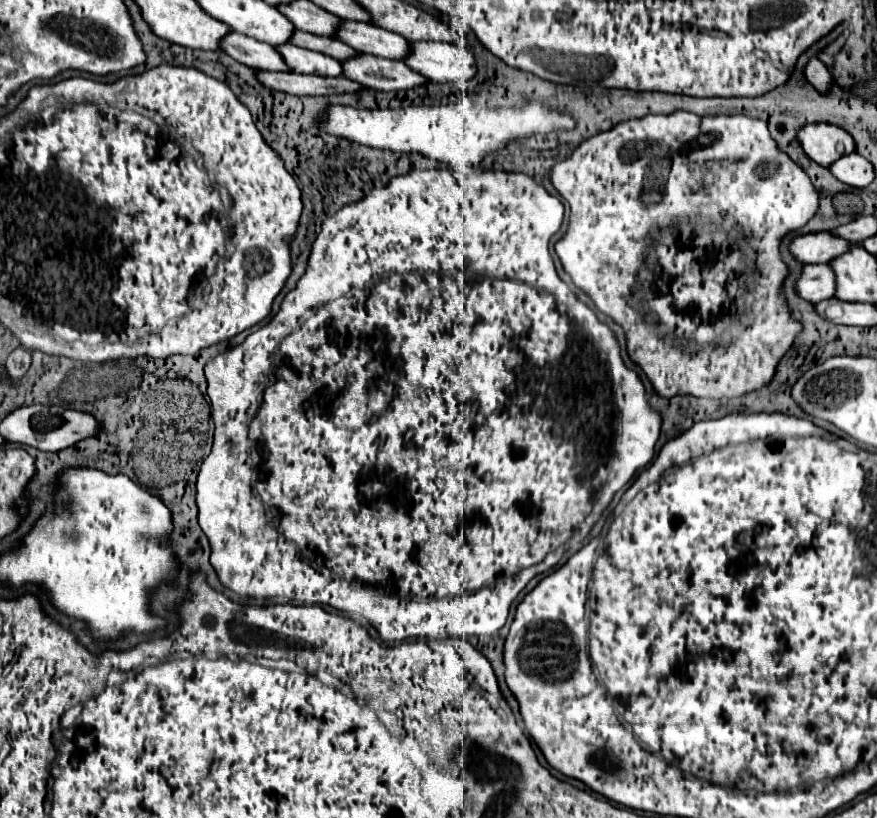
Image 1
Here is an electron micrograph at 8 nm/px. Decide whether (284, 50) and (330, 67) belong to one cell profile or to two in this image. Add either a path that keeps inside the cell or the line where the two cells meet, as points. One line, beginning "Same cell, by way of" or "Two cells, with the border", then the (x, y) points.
Same cell, by way of (330, 65)

